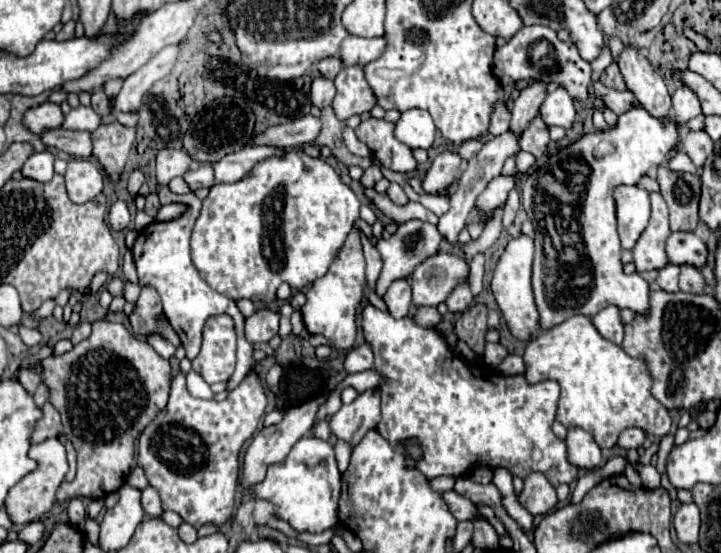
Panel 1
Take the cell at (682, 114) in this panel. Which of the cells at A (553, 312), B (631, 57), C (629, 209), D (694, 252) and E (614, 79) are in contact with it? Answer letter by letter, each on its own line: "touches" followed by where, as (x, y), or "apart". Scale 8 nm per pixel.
A: touches (675, 119)
B: touches (671, 105)
C: apart
D: apart
E: apart

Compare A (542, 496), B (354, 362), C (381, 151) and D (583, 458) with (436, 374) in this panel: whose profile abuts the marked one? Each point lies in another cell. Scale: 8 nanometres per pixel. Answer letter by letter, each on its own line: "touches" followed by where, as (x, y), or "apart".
A: touches (544, 474)
B: touches (372, 351)
C: apart
D: touches (568, 456)

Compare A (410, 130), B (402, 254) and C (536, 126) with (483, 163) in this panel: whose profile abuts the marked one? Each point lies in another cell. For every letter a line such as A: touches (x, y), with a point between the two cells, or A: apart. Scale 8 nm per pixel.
A: apart
B: touches (438, 231)
C: touches (519, 141)

